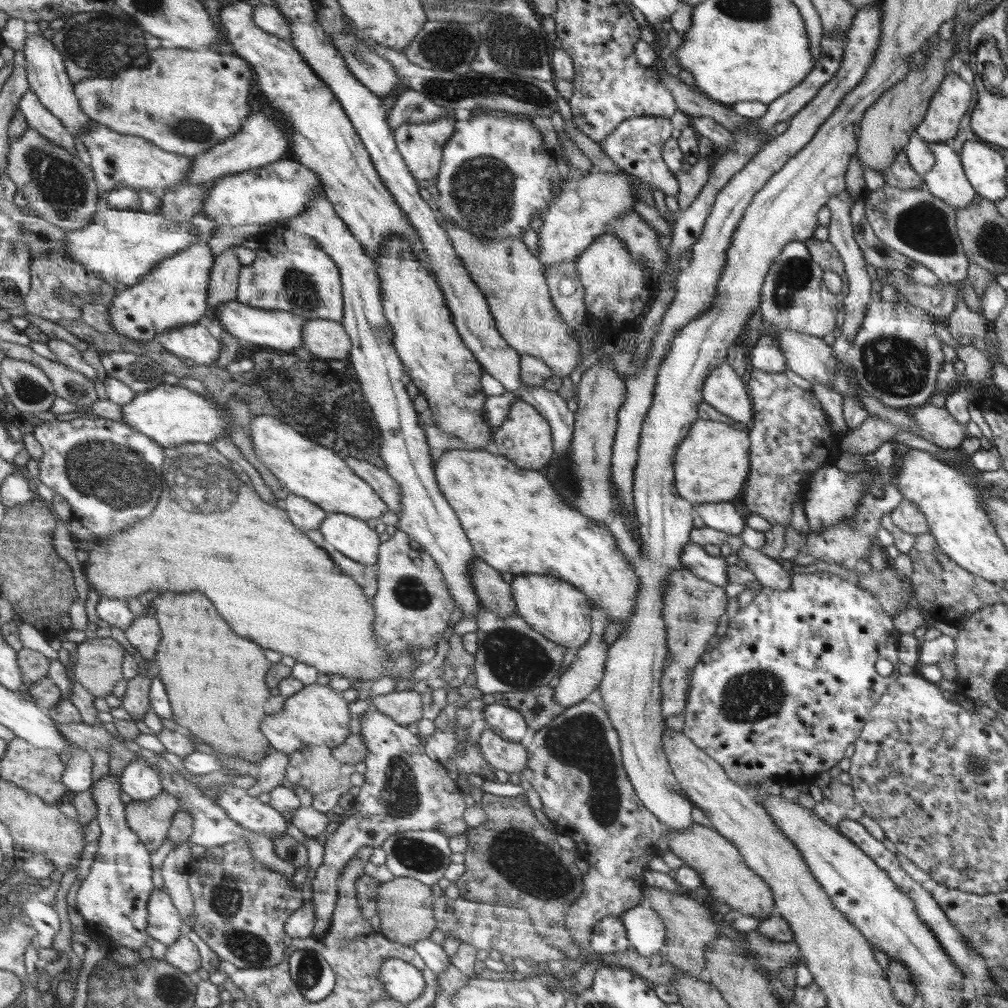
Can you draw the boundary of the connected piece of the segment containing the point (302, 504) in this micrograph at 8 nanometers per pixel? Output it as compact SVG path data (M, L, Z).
M288 493L282 500L283 509L293 519L294 526L298 526L302 530L316 530L320 525L324 524L328 512L317 503L310 502L307 498L298 496L297 494Z

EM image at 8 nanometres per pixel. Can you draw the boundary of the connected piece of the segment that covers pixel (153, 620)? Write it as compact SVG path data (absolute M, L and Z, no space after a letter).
M138 615L138 620L126 631L127 638L148 662L157 659L164 640L160 622L156 616Z

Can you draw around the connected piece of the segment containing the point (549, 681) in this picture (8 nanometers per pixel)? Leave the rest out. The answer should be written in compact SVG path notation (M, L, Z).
M480 609L477 614L478 651L473 655L475 662L476 688L483 694L525 692L540 686L555 686L555 678L562 667L566 647L554 643L540 632L532 629L520 615L498 618L493 612Z

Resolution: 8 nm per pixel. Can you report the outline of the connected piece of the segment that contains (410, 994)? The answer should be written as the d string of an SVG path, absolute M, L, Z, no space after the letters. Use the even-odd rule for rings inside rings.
M389 958L381 964L380 980L389 997L408 1004L424 992L424 976L420 969L401 958Z

